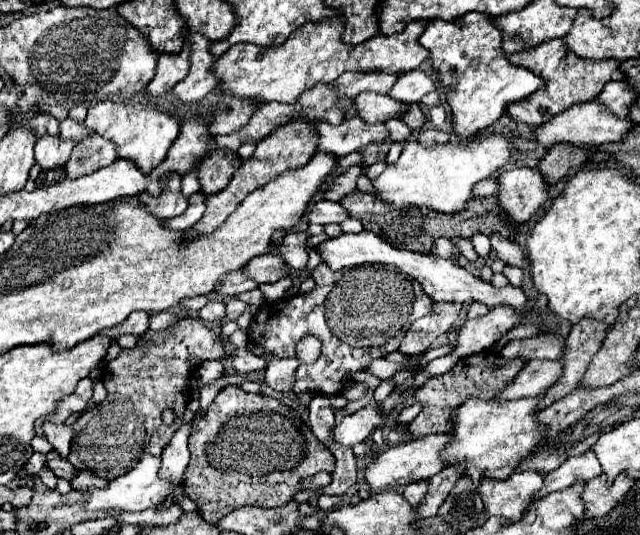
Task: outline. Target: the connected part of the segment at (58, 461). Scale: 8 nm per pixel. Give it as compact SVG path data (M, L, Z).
M51 450L51 452L47 454L47 466L55 472L55 476L65 478L65 480L69 480L69 482L77 476L77 470L73 468L73 464L71 464L69 460L63 460L55 450Z

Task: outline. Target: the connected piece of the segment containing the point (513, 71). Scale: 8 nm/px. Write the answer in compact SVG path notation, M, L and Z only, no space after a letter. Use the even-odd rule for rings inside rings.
M469 12L453 22L431 20L419 42L431 52L433 68L445 86L447 104L453 112L453 130L463 138L469 138L477 130L487 128L505 114L509 104L519 102L521 98L545 86L545 80L537 78L537 74L507 60L507 54L501 46L503 34L487 14ZM473 60L479 60L477 68L471 66Z

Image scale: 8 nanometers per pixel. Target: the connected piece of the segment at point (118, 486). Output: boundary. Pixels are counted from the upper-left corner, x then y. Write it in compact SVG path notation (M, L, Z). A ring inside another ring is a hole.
M143 454L137 462L137 466L127 472L121 478L115 478L109 482L107 488L103 490L87 490L89 492L89 500L87 500L87 510L109 510L109 508L119 508L119 510L127 510L127 512L139 512L139 510L147 510L151 506L157 506L169 492L171 492L171 482L159 476L159 468L161 468L161 456L151 456L151 454Z

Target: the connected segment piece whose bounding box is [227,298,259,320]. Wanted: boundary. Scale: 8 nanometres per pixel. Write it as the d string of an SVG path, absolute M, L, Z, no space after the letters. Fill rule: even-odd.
M233 298L227 302L227 320L237 320L245 310L251 310L251 314L255 316L259 312L259 306L249 306L245 302L241 302L239 298Z

